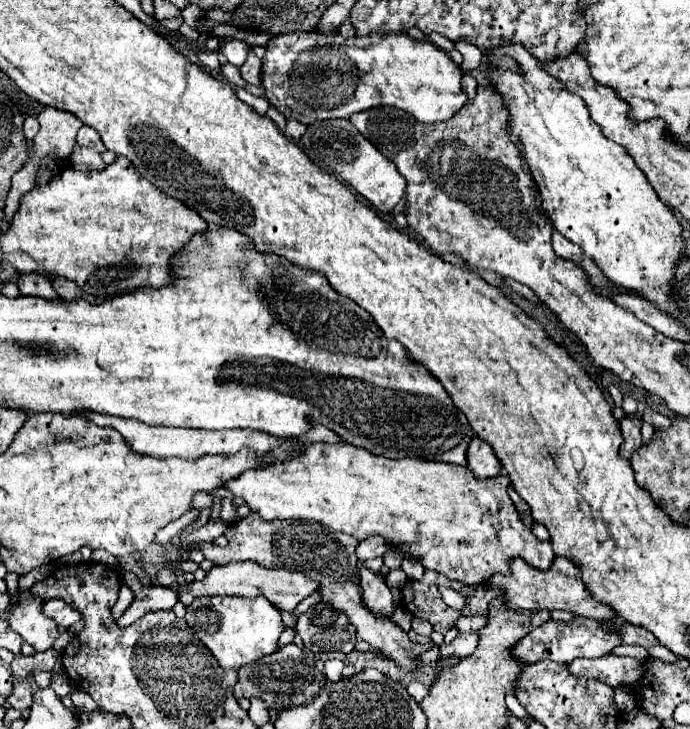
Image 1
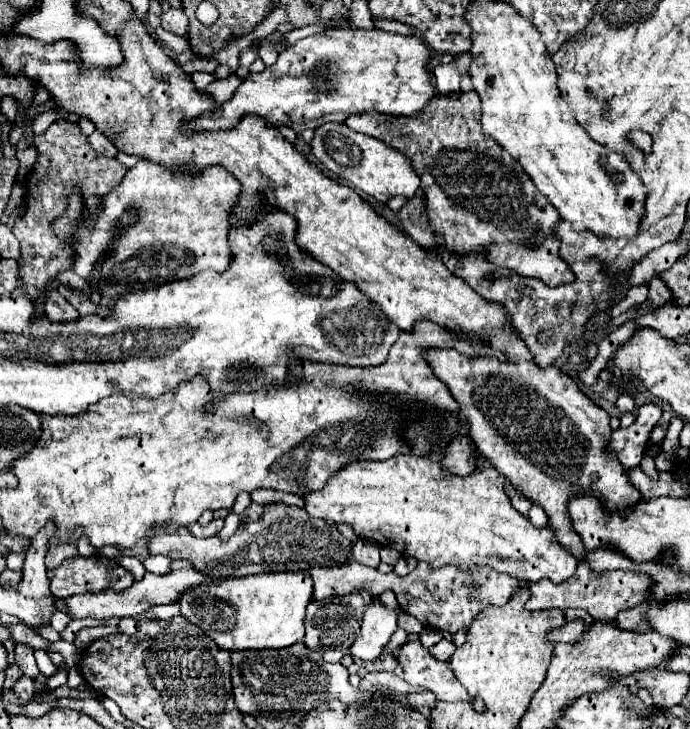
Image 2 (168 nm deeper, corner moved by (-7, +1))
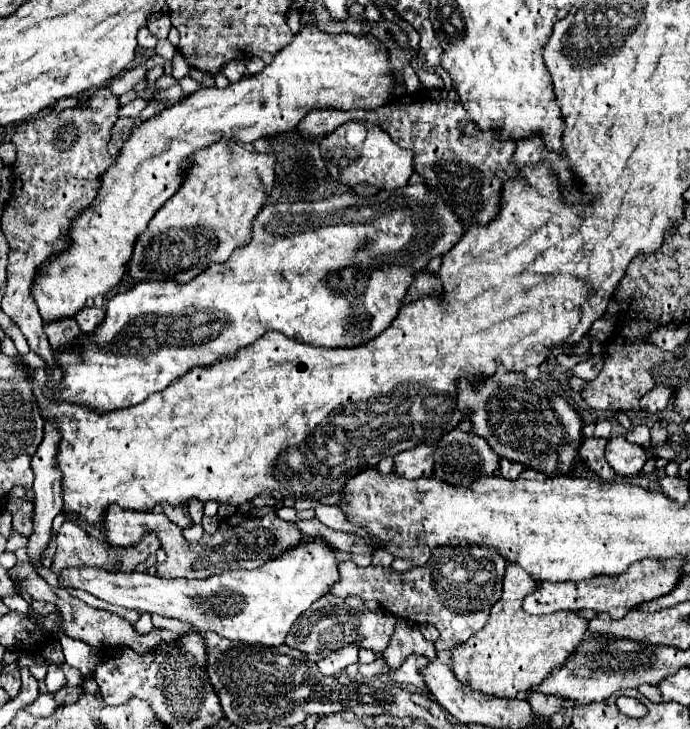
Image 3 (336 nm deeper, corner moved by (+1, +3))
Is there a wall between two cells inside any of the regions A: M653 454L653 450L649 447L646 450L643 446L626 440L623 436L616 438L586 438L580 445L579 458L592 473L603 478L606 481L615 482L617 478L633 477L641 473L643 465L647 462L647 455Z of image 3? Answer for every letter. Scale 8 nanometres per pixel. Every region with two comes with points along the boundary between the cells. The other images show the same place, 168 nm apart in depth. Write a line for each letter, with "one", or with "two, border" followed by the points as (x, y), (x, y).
A: two, border (608, 439), (604, 449), (604, 458), (619, 477)

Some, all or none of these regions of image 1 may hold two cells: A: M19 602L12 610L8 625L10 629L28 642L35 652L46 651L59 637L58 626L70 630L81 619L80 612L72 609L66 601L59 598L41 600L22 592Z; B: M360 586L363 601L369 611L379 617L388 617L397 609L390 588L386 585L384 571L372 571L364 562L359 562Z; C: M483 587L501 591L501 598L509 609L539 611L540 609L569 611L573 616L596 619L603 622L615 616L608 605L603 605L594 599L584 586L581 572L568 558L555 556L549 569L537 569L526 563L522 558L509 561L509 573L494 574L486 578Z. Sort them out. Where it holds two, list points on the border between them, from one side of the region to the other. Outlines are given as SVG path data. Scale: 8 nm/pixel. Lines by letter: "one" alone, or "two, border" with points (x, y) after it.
A: two, border (45, 600), (41, 604), (40, 611), (45, 617), (54, 621), (57, 626)
B: one
C: one

